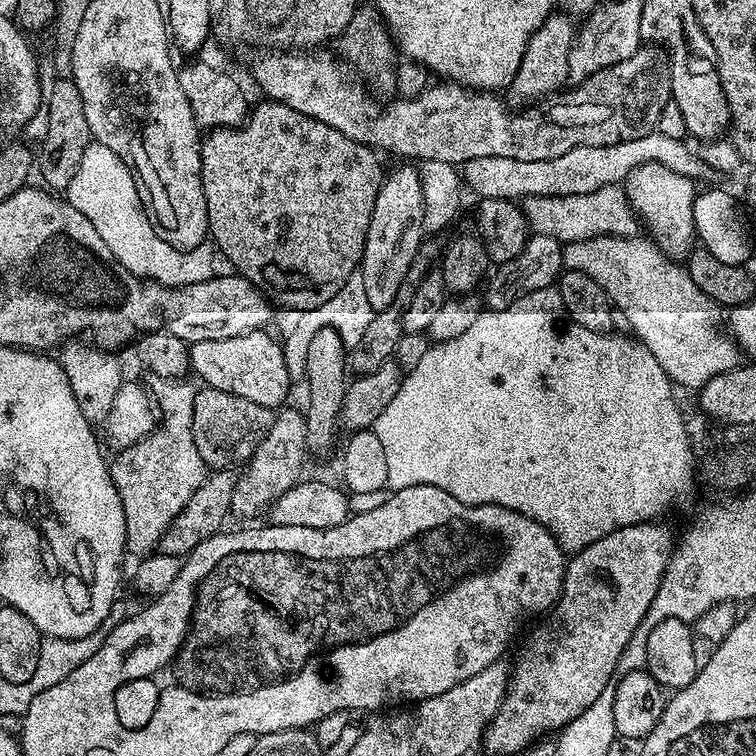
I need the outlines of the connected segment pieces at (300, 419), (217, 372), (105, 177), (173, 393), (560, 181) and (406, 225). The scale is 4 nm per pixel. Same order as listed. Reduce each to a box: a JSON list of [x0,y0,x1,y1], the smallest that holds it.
[[231,408,308,517],[188,330,290,409],[66,150,218,288],[110,372,210,558],[462,130,743,199],[359,167,425,313]]

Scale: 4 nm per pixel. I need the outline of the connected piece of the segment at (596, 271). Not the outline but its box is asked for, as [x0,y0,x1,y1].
[564,234,742,390]

